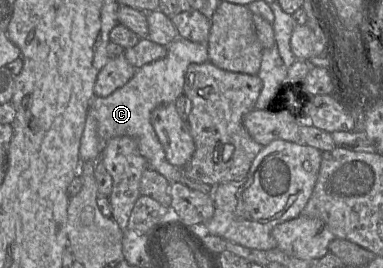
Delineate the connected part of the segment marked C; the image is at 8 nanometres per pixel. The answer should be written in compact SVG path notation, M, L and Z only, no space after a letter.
M176 38L173 42L171 42L167 46L167 54L164 58L156 60L156 61L151 62L151 63L148 63L146 65L143 65L141 68L136 69L133 77L128 82L126 82L123 86L121 86L120 88L113 91L108 96L105 96L105 97L97 97L96 96L96 97L94 97L89 104L88 113L91 114L97 121L97 133L98 133L98 136L99 136L99 138L100 138L100 140L103 144L106 143L111 138L118 137L118 136L133 137L137 141L140 154L146 159L146 161L148 163L148 168L153 169L154 171L163 175L169 181L169 183L180 182L181 184L187 186L190 189L198 190L198 191L202 191L202 192L208 192L209 194L211 194L211 198L212 198L213 187L186 178L183 175L183 172L182 172L181 168L175 167L167 161L164 148L163 148L162 144L160 143L160 141L159 141L159 139L158 139L158 137L157 137L157 135L154 131L154 128L151 124L151 113L157 106L162 105L162 104L166 104L166 103L175 103L176 99L180 95L183 94L184 77L185 77L185 73L186 73L186 70L187 70L188 66L192 63L201 64L201 63L205 63L207 61L209 61L209 57L208 57L208 51L207 51L207 44L206 43L198 43L198 42L192 42L192 41L183 39L183 38Z

